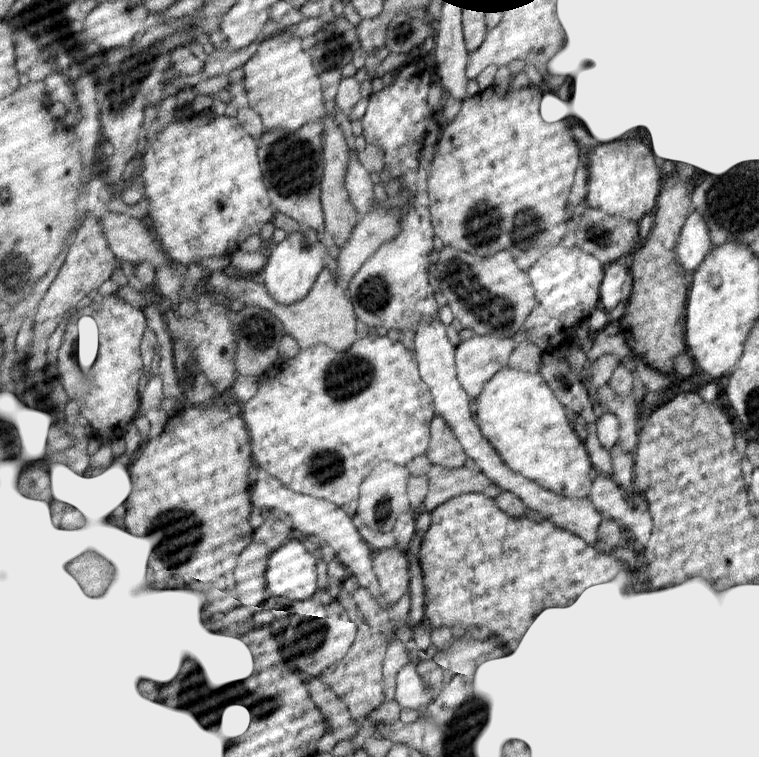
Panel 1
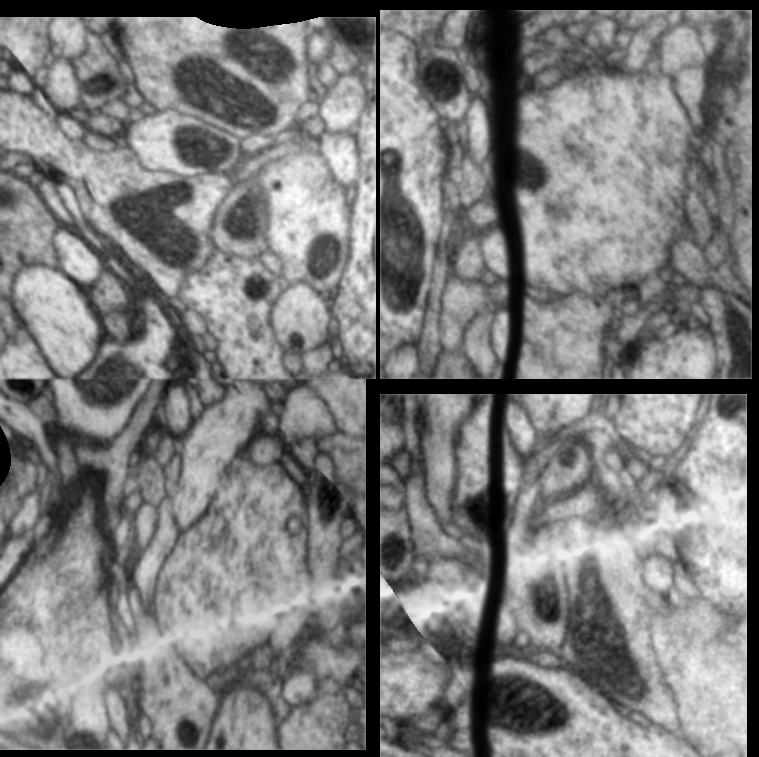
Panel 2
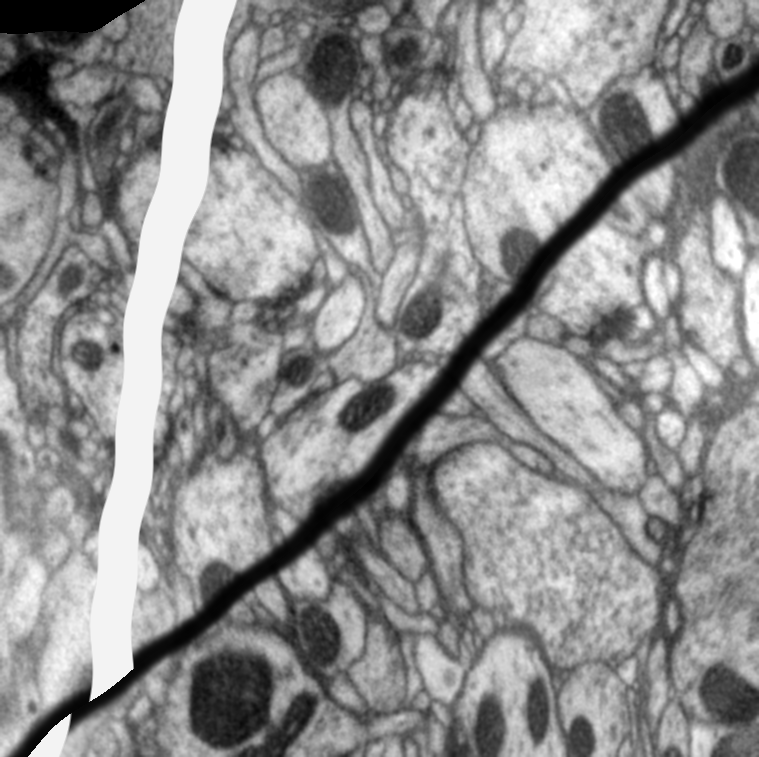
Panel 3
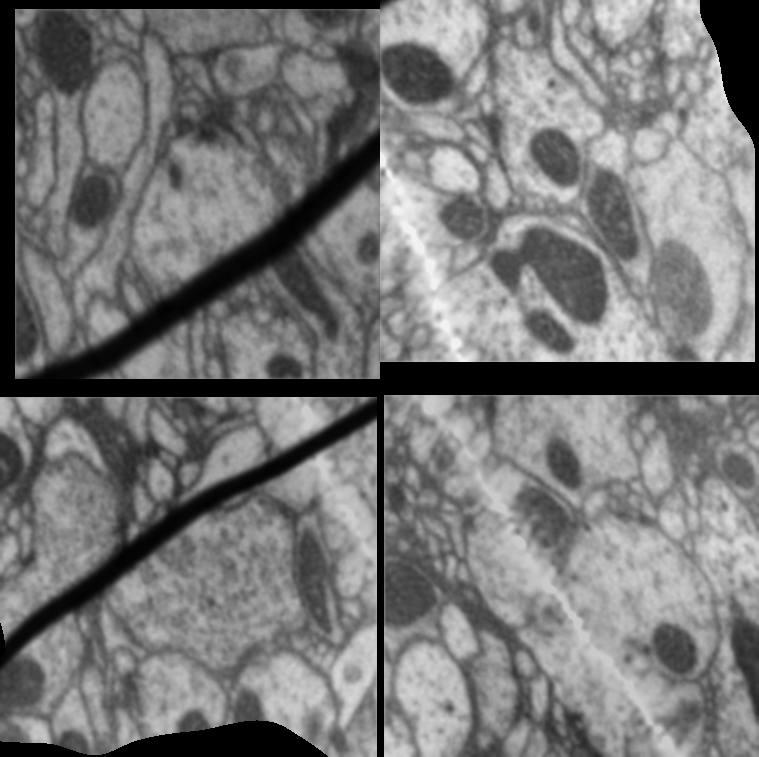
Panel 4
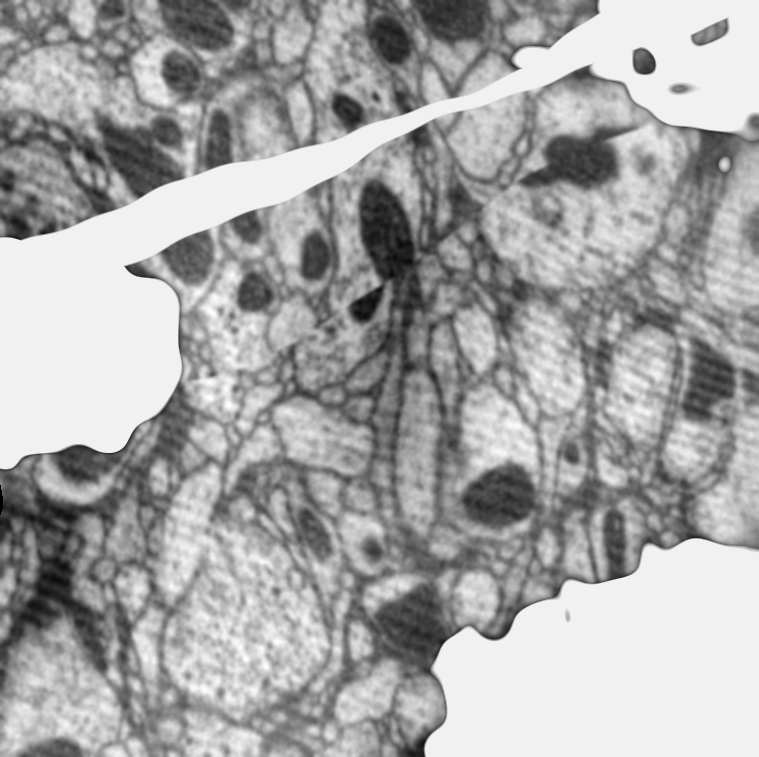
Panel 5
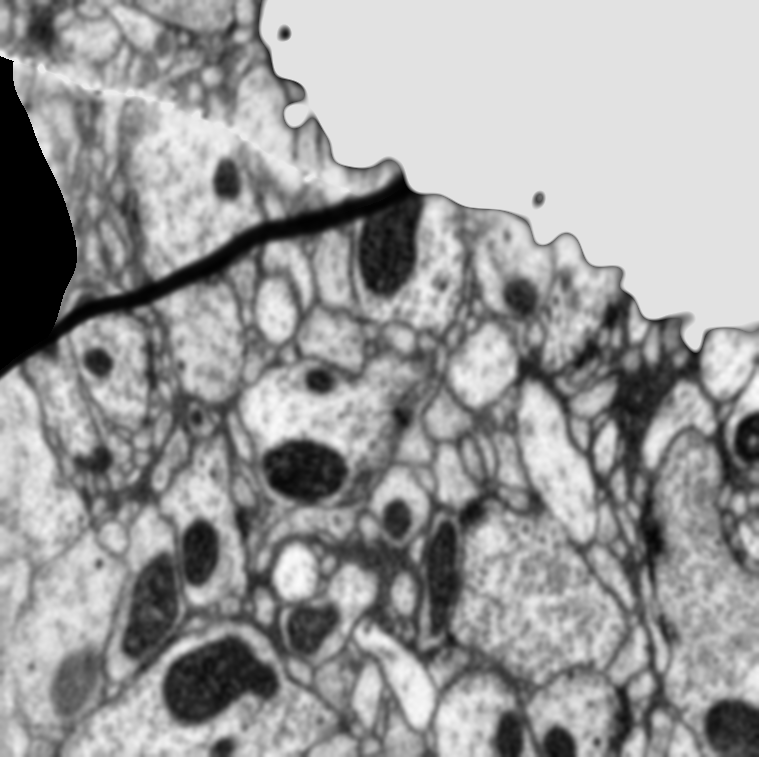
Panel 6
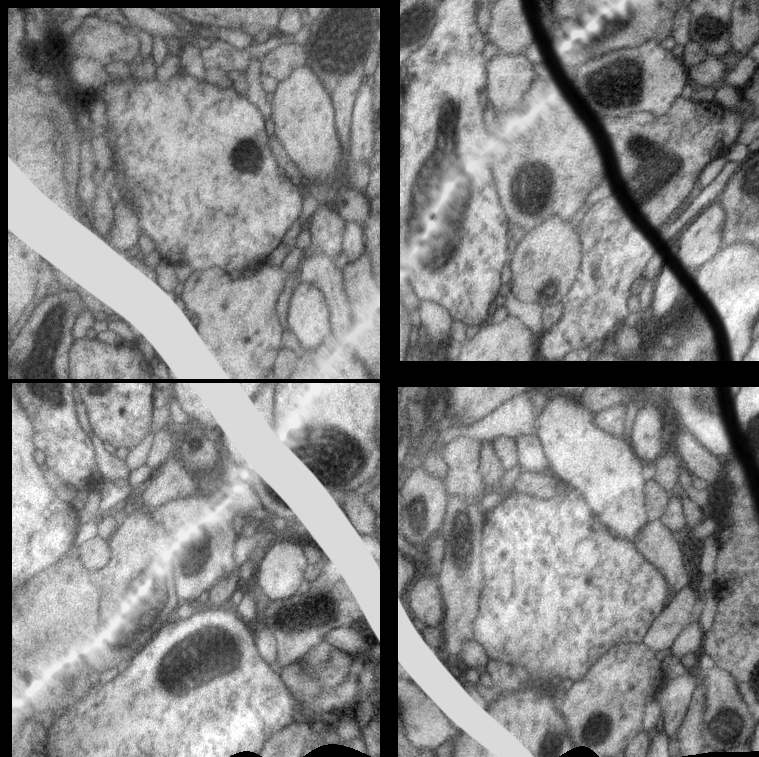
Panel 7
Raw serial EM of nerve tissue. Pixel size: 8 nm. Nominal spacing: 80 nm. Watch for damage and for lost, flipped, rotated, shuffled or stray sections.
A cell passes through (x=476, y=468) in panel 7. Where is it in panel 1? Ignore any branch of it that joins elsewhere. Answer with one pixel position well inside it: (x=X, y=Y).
(x=446, y=483)

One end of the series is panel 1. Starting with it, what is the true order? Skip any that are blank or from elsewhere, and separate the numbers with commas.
1, 3, 4, 6, 7, 2, 5

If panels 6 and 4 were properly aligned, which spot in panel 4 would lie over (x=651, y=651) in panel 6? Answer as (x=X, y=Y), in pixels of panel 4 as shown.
(x=101, y=620)

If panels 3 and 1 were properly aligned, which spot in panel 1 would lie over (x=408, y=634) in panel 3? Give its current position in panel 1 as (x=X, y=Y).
(x=390, y=651)

